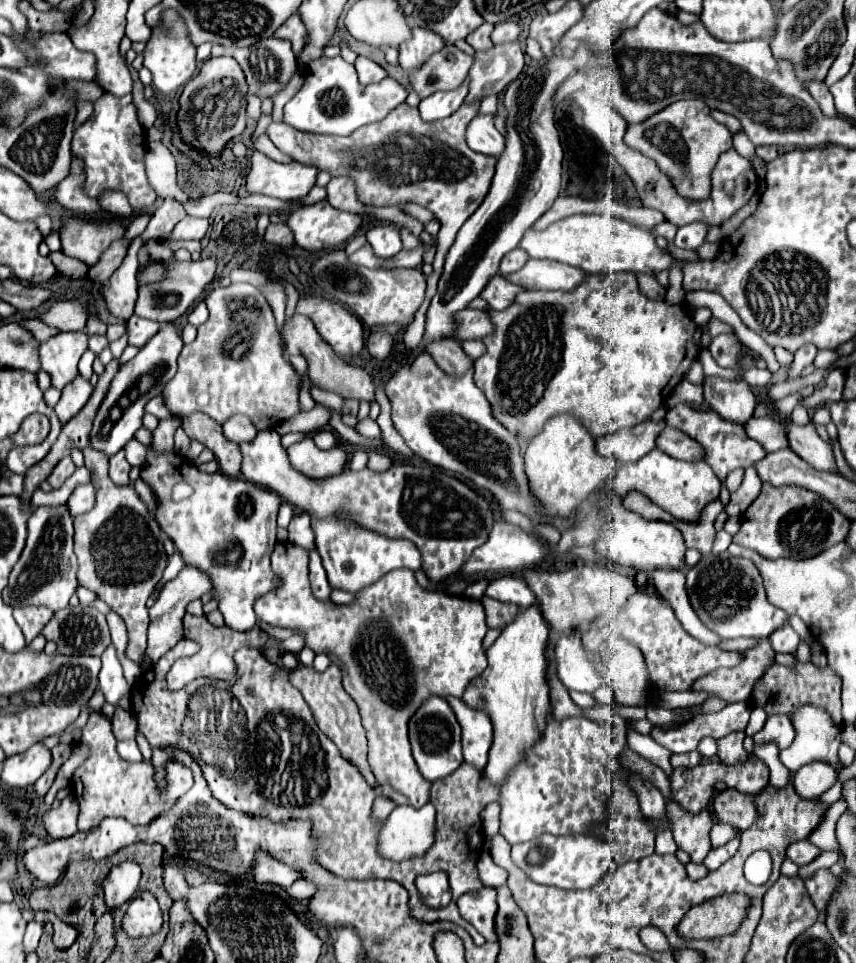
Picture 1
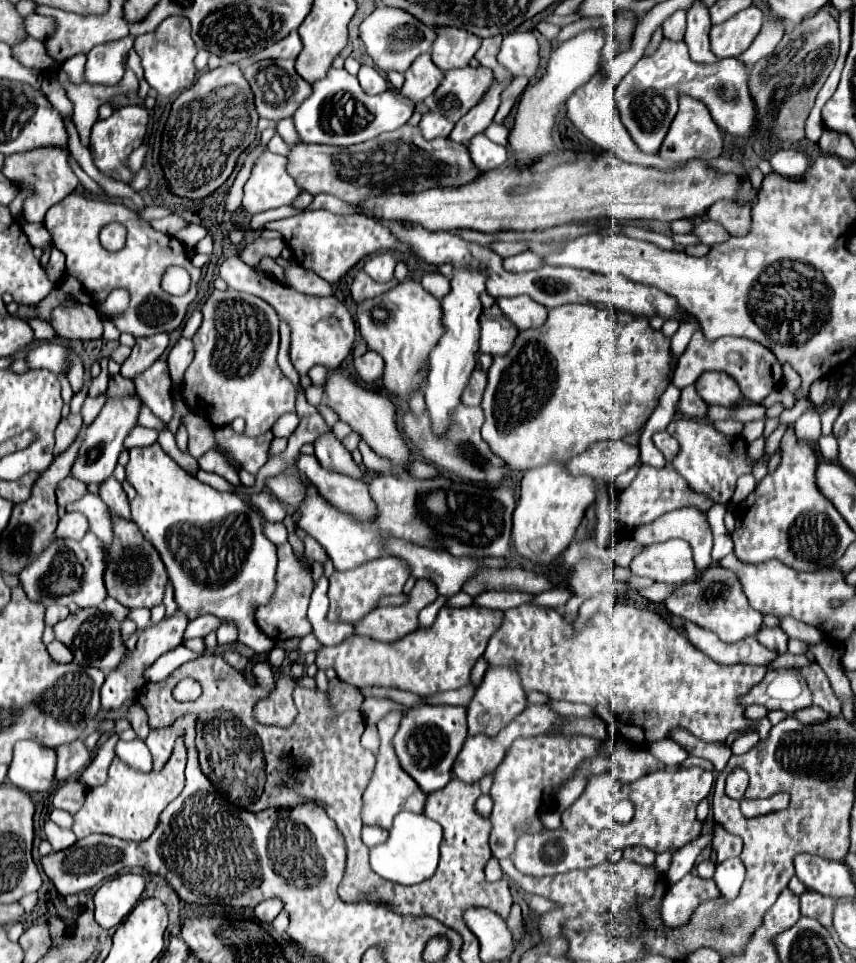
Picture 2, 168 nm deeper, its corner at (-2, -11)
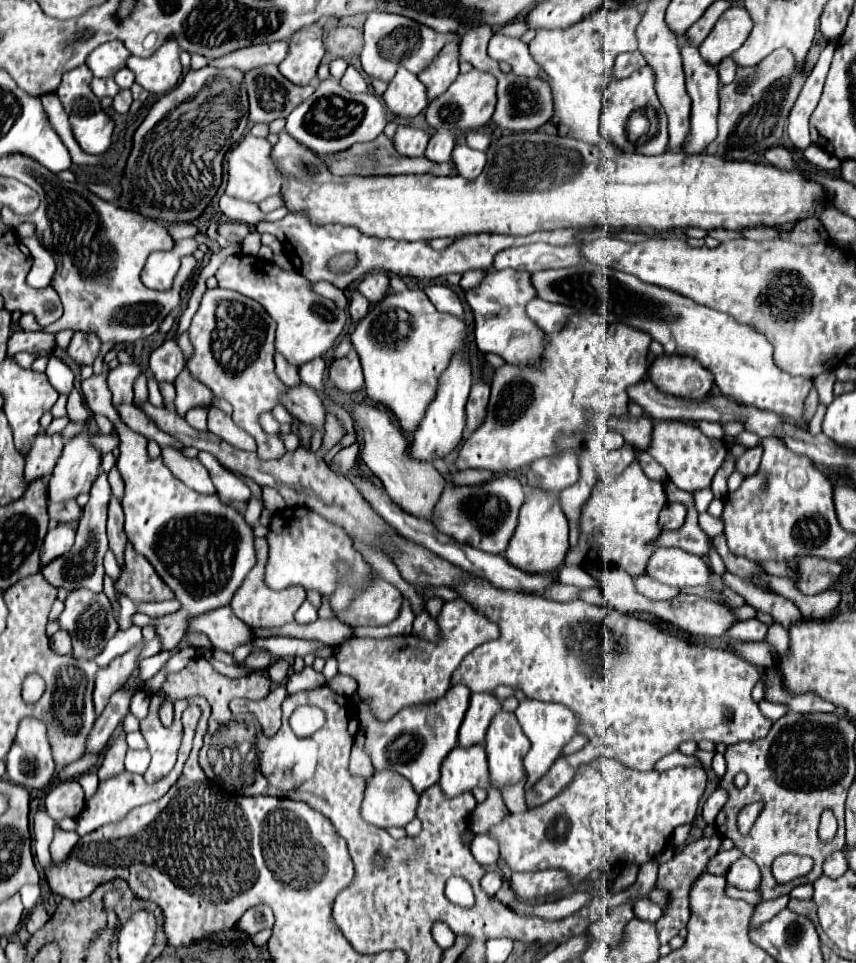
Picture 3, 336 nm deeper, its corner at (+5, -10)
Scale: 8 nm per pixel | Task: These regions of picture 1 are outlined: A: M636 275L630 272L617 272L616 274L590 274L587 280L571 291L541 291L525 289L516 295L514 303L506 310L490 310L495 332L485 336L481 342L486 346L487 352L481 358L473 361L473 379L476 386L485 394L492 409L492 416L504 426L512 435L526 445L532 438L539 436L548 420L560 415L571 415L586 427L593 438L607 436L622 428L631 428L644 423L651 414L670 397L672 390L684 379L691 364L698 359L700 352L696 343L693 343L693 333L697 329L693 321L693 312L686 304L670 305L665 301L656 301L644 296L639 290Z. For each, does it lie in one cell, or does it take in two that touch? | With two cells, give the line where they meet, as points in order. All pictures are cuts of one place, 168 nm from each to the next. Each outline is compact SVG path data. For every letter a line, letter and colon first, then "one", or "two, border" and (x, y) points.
A: one

